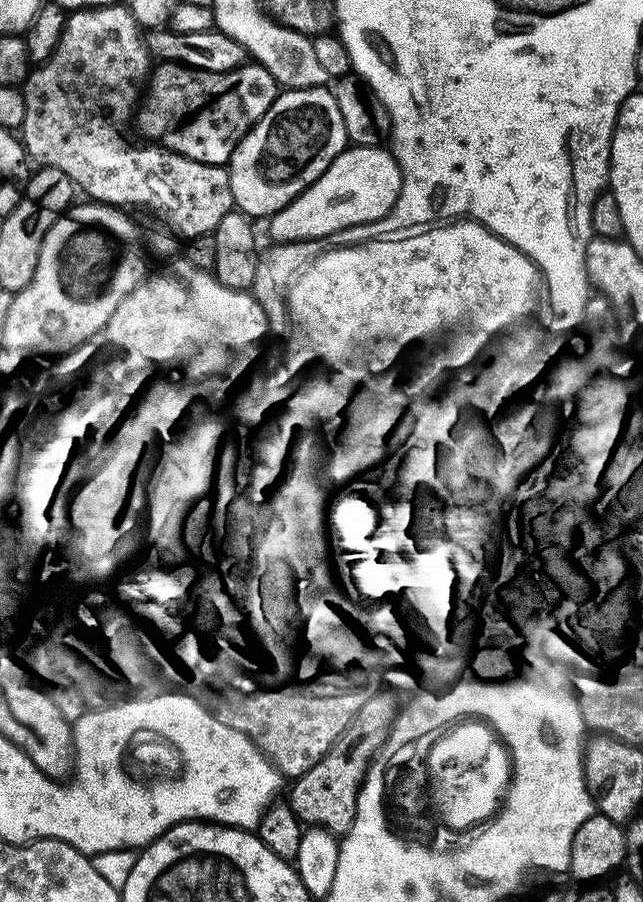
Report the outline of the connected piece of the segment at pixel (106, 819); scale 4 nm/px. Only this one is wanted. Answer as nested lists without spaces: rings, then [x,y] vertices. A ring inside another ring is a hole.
[[[156,692],[153,696],[136,694],[133,700],[124,700],[113,708],[96,706],[84,711],[71,725],[74,749],[72,784],[61,786],[56,782],[48,782],[43,785],[42,791],[48,796],[41,800],[40,797],[33,799],[32,802],[32,812],[37,815],[36,820],[40,823],[35,835],[40,838],[55,837],[56,827],[61,824],[64,827],[62,836],[67,843],[85,856],[96,858],[99,852],[120,852],[123,848],[143,850],[163,832],[169,832],[175,824],[211,822],[229,828],[256,830],[264,813],[273,803],[272,795],[280,788],[281,773],[272,767],[272,761],[260,751],[253,737],[227,728],[216,720],[195,695],[185,692]],[[142,732],[151,732],[153,736],[169,740],[176,746],[183,760],[188,760],[188,776],[184,776],[178,784],[154,786],[151,791],[133,787],[123,770],[122,752],[128,748],[133,737]]]

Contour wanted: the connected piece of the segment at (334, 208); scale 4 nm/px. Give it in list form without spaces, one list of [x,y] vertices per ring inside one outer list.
[[[375,144],[345,147],[313,184],[306,186],[300,196],[295,196],[267,221],[269,241],[278,244],[320,242],[323,236],[331,238],[338,230],[380,220],[390,214],[401,190],[400,167],[387,147]]]

